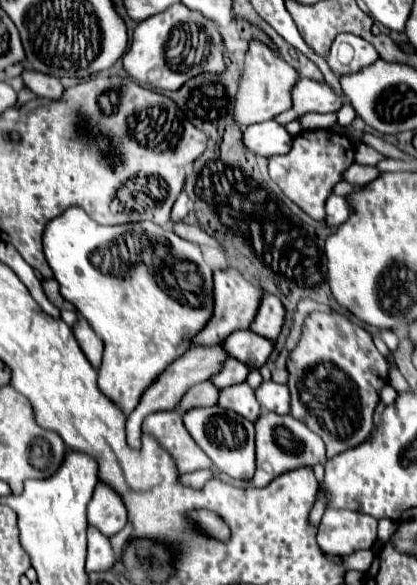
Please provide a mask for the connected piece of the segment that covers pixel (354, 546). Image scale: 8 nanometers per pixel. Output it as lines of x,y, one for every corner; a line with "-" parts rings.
328,507
318,527
318,545
330,555
370,549
376,541
376,525
378,521
370,515

